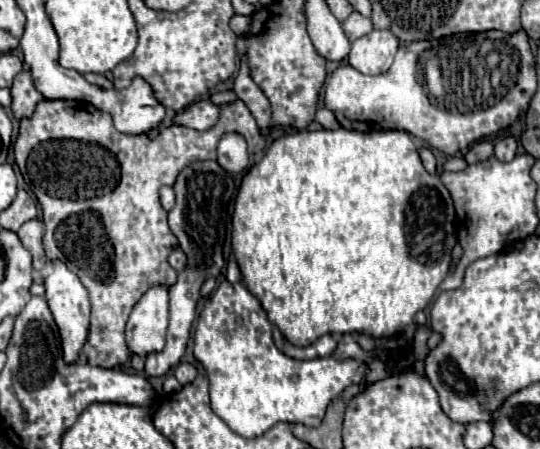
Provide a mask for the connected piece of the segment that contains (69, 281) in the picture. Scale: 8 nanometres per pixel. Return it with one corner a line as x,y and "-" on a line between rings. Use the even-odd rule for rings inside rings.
53,262
53,272
47,274
45,278
45,288
47,288
47,302
53,312
53,318
59,326
59,336
61,336
61,346
63,346
63,358
67,364
73,364
79,360
81,348
87,342
89,336
89,296
79,278
63,264
63,262

